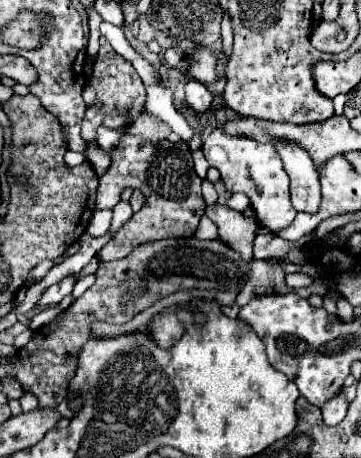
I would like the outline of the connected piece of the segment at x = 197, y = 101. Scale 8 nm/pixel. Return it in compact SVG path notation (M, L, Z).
M188 80L186 86L186 102L198 112L198 114L204 114L208 112L210 104L212 104L212 94L206 90L206 86L202 86L202 82L194 82L194 80Z

